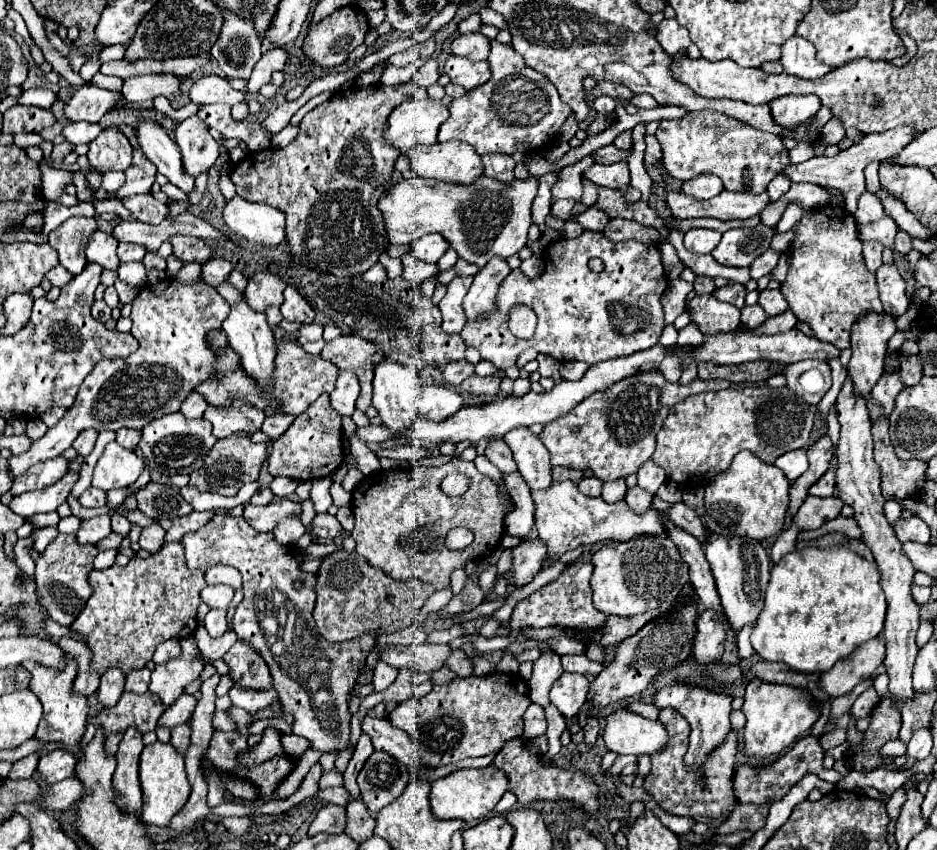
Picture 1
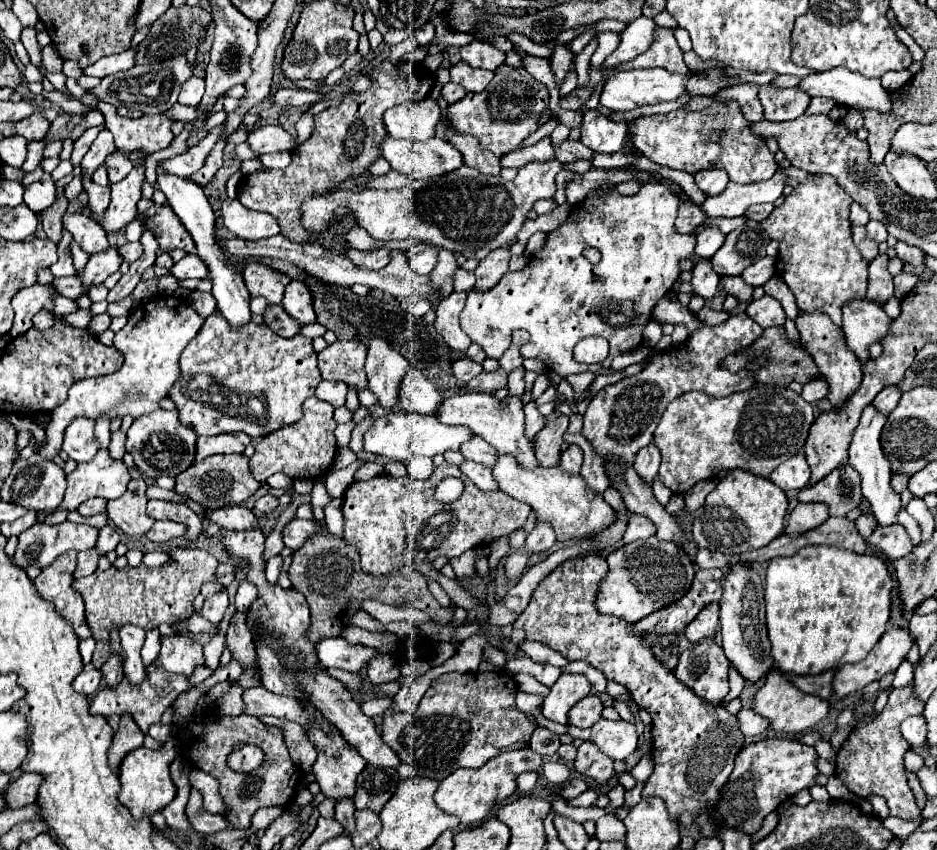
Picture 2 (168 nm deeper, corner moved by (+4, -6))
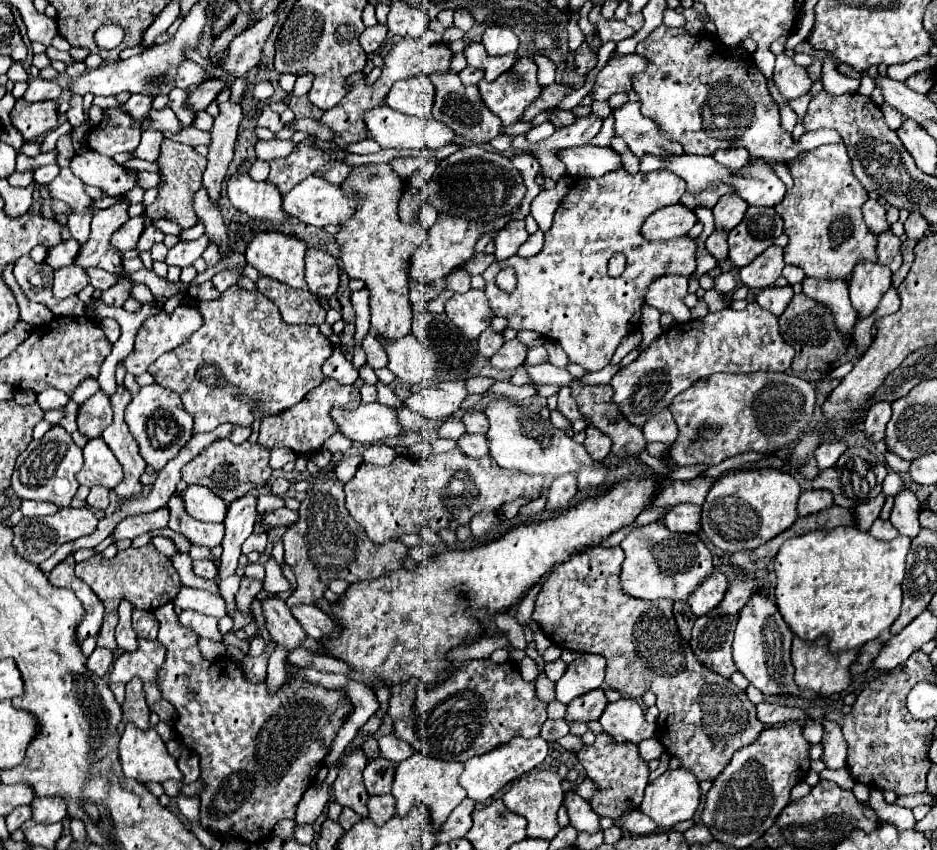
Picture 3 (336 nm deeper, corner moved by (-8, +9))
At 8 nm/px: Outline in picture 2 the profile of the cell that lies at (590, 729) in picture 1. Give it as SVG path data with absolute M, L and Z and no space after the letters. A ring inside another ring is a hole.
M589 741L577 749L575 771L581 773L583 779L593 779L597 785L607 785L615 777L613 759L605 757L605 753Z

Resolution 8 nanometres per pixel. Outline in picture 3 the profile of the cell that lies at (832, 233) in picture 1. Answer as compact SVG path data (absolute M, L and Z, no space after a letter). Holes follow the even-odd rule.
M827 144L811 150L803 160L789 164L795 186L787 190L781 204L775 206L785 222L789 244L785 246L785 264L799 266L805 276L819 280L847 280L859 262L877 262L877 236L863 222L863 204L869 200L867 190L851 172L851 160L845 146Z

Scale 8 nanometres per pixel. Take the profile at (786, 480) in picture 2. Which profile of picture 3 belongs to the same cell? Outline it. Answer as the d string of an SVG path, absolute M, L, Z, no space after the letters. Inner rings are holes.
M825 442L821 446L817 446L815 450L815 462L817 468L831 468L837 462L837 456L841 456L841 452L845 452L847 444L845 442Z

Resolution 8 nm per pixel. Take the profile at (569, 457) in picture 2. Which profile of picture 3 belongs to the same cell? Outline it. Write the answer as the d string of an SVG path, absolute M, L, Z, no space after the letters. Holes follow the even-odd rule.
M589 426L587 428L587 438L585 438L585 450L589 452L589 456L593 460L603 460L609 452L611 452L611 444L609 444L609 436L605 436L601 430Z

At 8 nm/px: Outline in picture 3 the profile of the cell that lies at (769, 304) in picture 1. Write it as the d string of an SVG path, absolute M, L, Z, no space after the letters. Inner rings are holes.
M769 286L769 288L763 288L757 294L759 306L769 310L775 316L783 314L783 310L791 302L791 298L793 298L793 288L791 286L781 286L781 288L779 286Z

